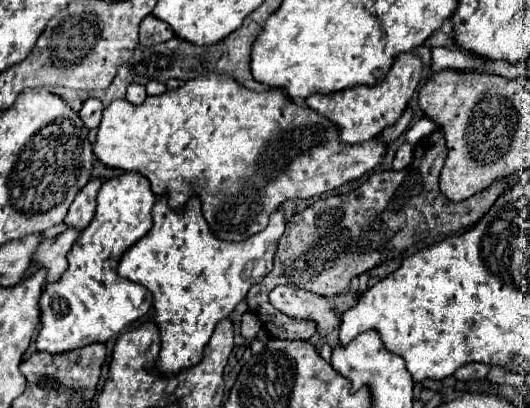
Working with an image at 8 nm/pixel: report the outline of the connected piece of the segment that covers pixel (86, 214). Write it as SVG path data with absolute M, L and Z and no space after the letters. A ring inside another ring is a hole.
M91 179L87 183L87 187L83 187L83 191L79 191L79 195L75 197L75 203L71 205L71 211L67 213L67 219L65 219L65 225L67 227L73 227L77 231L83 231L91 219L93 219L93 213L95 213L95 199L97 199L97 191L101 187L101 179Z

